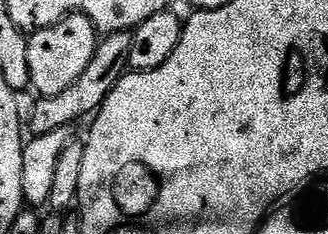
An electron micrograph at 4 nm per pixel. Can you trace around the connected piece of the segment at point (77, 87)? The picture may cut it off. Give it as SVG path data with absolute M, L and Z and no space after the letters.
M130 32L109 33L99 43L92 62L88 62L88 70L80 74L80 78L64 94L52 94L35 99L32 110L32 122L28 125L33 135L52 134L52 130L70 128L77 120L82 120L86 115L97 113L106 101L106 95L118 85L130 62L130 51L132 50L132 35Z

